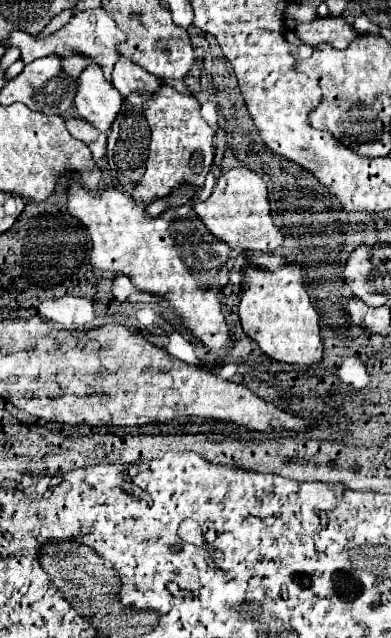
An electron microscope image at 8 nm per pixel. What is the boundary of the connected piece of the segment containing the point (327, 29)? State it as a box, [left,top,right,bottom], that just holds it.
[295,18,361,50]

